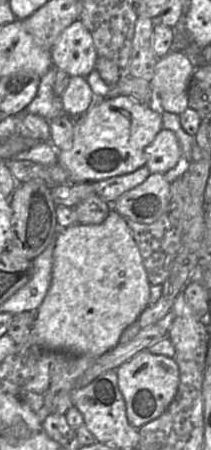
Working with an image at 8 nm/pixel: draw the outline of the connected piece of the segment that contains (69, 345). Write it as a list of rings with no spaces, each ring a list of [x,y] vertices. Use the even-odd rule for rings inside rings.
[[[111,209],[101,224],[77,223],[62,228],[55,238],[51,285],[36,312],[32,337],[47,350],[100,357],[119,343],[122,332],[150,306],[150,286],[132,232],[117,211]]]

